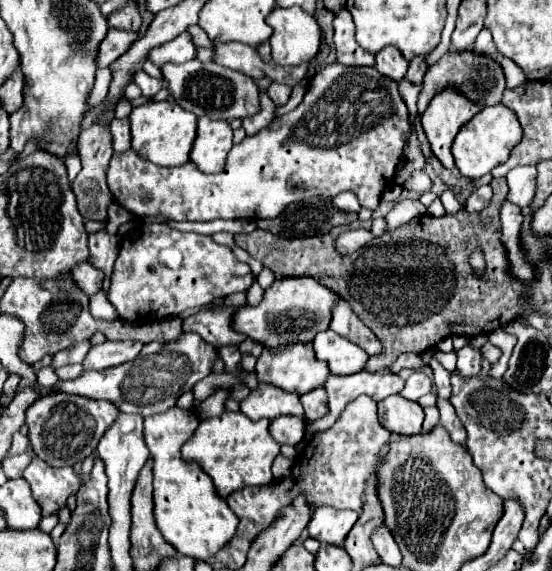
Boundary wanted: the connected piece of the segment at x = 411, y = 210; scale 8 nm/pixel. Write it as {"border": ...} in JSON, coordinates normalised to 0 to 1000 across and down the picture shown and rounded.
{"border":[[[728,349],[714,359],[714,366],[699,377],[703,387],[703,401],[714,401],[721,394],[732,394],[736,387],[743,387],[746,380],[768,377],[772,363],[757,352],[757,349]]]}

